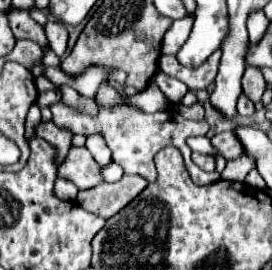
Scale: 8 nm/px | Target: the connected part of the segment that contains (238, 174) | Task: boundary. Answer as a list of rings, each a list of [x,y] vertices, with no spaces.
[[[242,154],[240,158],[236,158],[236,160],[232,160],[232,162],[226,164],[226,168],[224,168],[224,172],[222,172],[222,178],[224,178],[224,180],[232,180],[232,182],[234,182],[234,180],[236,180],[236,182],[242,182],[252,168],[254,168],[252,158],[246,156],[246,154]]]

